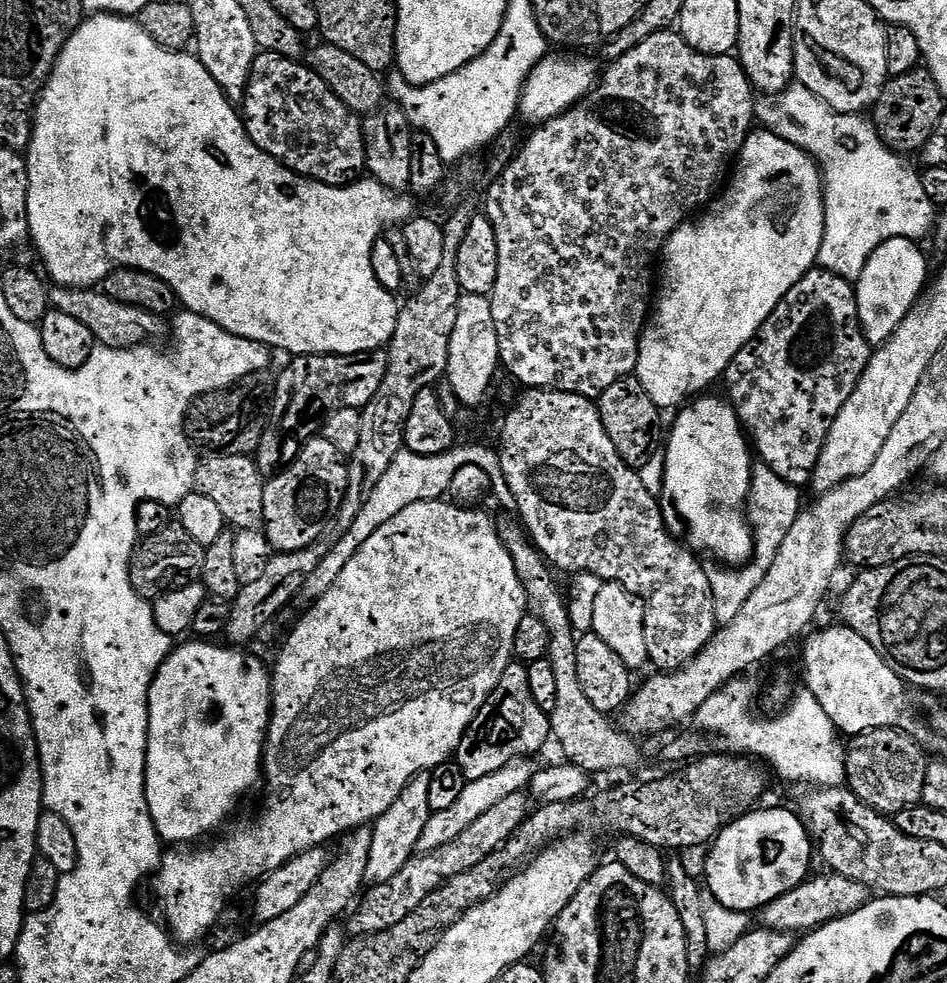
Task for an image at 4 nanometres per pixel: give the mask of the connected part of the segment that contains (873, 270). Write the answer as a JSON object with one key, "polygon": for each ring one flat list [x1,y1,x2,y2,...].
{"polygon":[[890,238,890,242,882,242,882,246,870,254,866,270,862,270,860,279,855,281,860,327,869,344,883,346,925,291,929,283,928,260,920,247,917,241,906,238]]}

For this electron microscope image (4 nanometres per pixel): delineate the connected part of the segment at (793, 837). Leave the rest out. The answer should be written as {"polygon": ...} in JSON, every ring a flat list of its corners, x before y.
{"polygon":[[763,808,745,811,733,824,721,828,704,864,711,895,735,912,755,913,755,908,762,910,774,898,797,888,804,883,805,873,791,872,788,864,800,866,814,856,813,837,797,813,796,817,784,808]]}

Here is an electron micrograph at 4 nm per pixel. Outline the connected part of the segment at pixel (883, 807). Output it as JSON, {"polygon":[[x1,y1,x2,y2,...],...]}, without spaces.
{"polygon":[[875,728,873,732,855,737,847,749,847,787,851,788,852,793,863,804,870,806,875,812,881,812,883,816,894,818,902,810,915,808,925,799,928,776,930,777,930,760,929,757,924,757,923,750,912,740,915,739,909,733,898,728]]}

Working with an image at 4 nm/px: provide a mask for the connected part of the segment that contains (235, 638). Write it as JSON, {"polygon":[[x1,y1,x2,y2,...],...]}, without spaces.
{"polygon":[[317,542,308,548,294,550,293,552,282,552,273,554,270,562,255,582,243,585,240,593,231,601,232,613,228,616,228,625,224,632,228,635,227,643,232,646,248,646,252,639,299,594,305,591,306,585,311,581,314,570,326,558,329,545]]}

